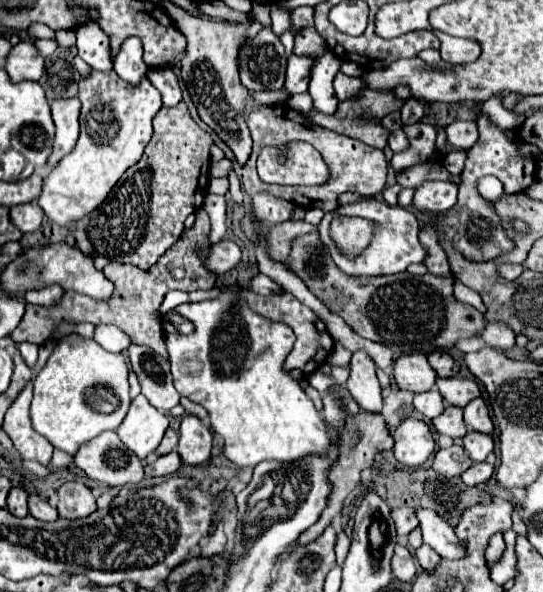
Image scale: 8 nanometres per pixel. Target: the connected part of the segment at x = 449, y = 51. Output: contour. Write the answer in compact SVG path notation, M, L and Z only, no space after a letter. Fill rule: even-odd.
M444 32L436 34L438 40L442 42L442 60L446 64L464 64L464 62L474 62L480 56L480 46L472 40L460 40L452 38Z

